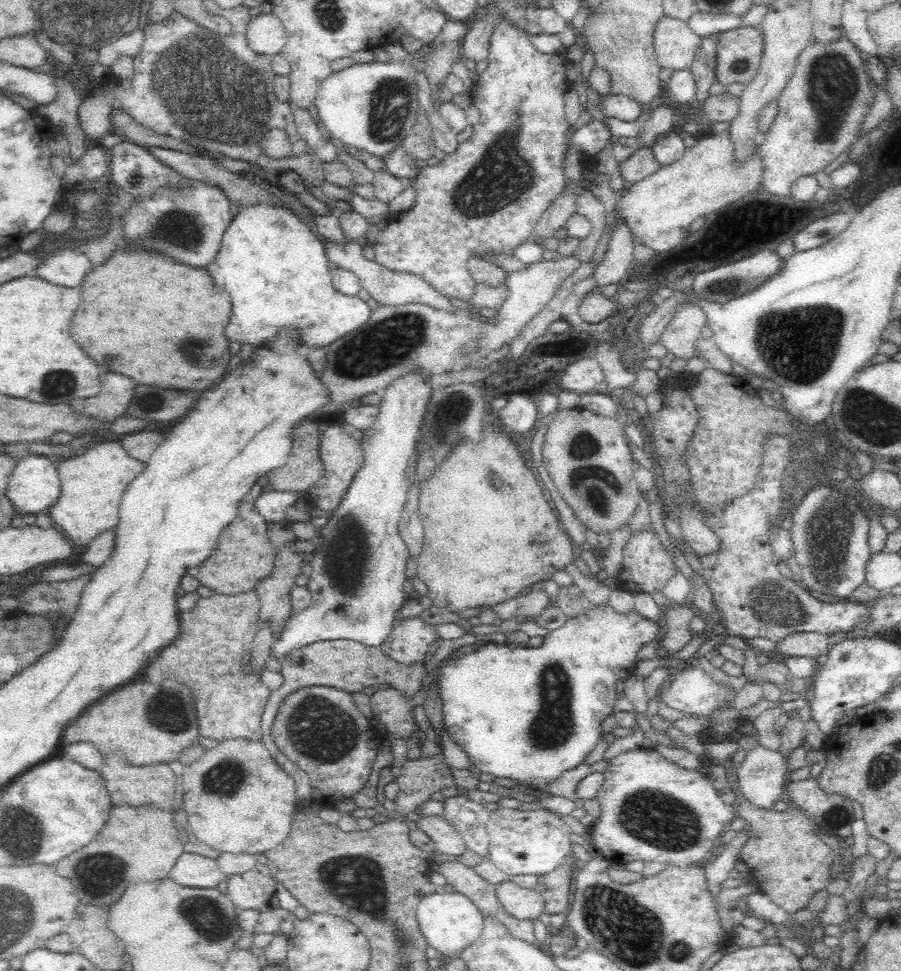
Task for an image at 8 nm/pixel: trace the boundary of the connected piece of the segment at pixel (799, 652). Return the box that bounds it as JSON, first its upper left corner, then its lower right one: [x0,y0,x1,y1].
[776,632,830,657]

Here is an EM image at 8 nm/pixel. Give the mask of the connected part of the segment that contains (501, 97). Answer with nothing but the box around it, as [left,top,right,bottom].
[372,17,573,302]

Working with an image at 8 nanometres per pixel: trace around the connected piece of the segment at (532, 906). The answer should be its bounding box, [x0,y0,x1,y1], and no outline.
[495,878,545,921]

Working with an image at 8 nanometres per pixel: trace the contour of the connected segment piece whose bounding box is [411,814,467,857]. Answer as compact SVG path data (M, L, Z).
M442 814L420 816L411 826L426 832L436 845L434 850L437 852L457 857L467 850L465 841L452 828L452 825L448 824Z

